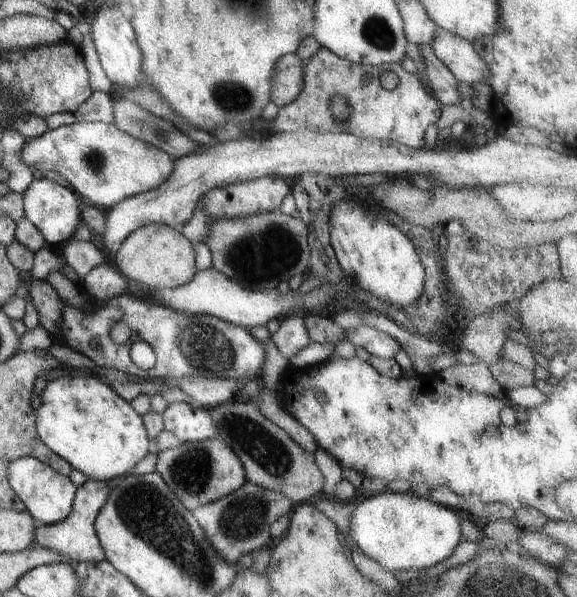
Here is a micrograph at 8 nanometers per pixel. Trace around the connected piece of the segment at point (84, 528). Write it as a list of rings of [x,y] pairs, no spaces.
[[[86,479],[82,485],[76,488],[69,516],[66,516],[55,524],[36,524],[31,536],[38,547],[47,548],[51,552],[57,552],[74,563],[97,564],[105,560],[104,550],[95,534],[93,522],[97,512],[101,510],[101,504],[105,504],[105,496],[109,494],[109,486],[102,480]]]

